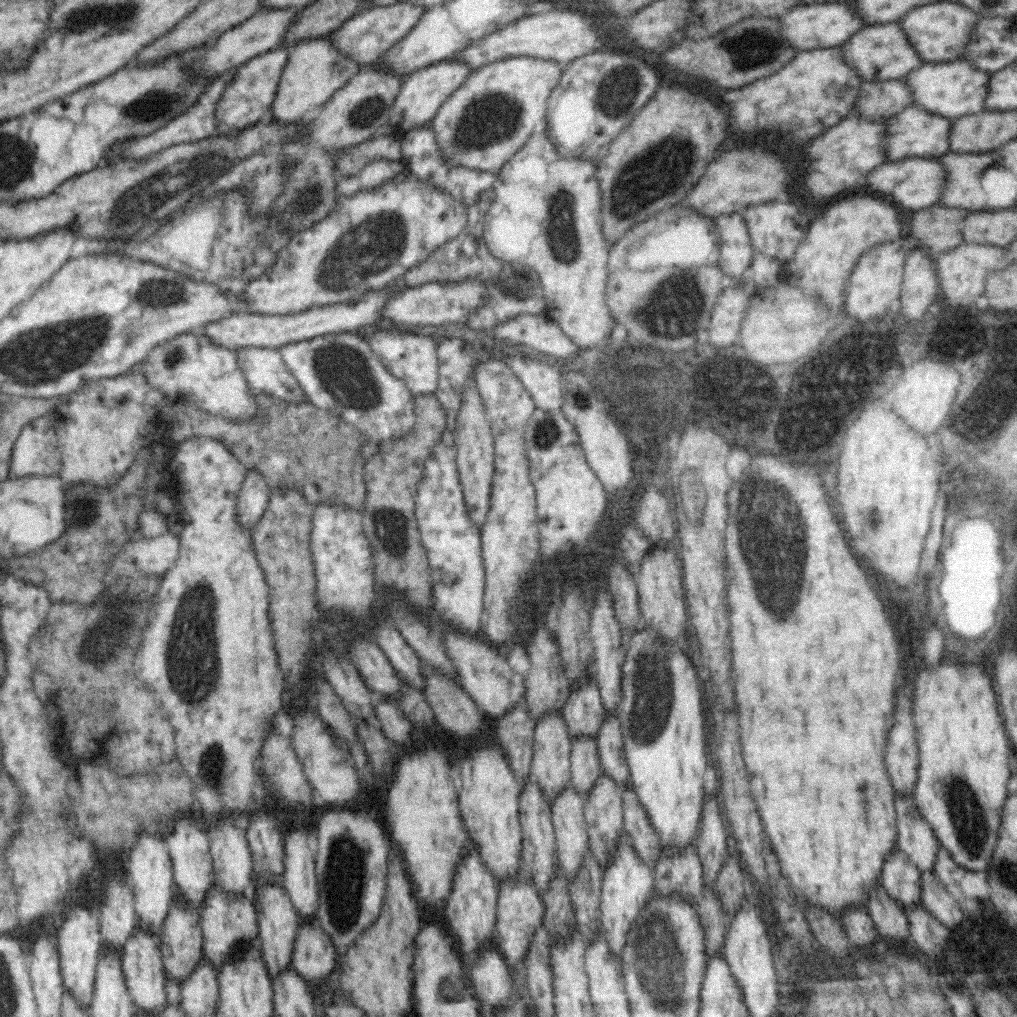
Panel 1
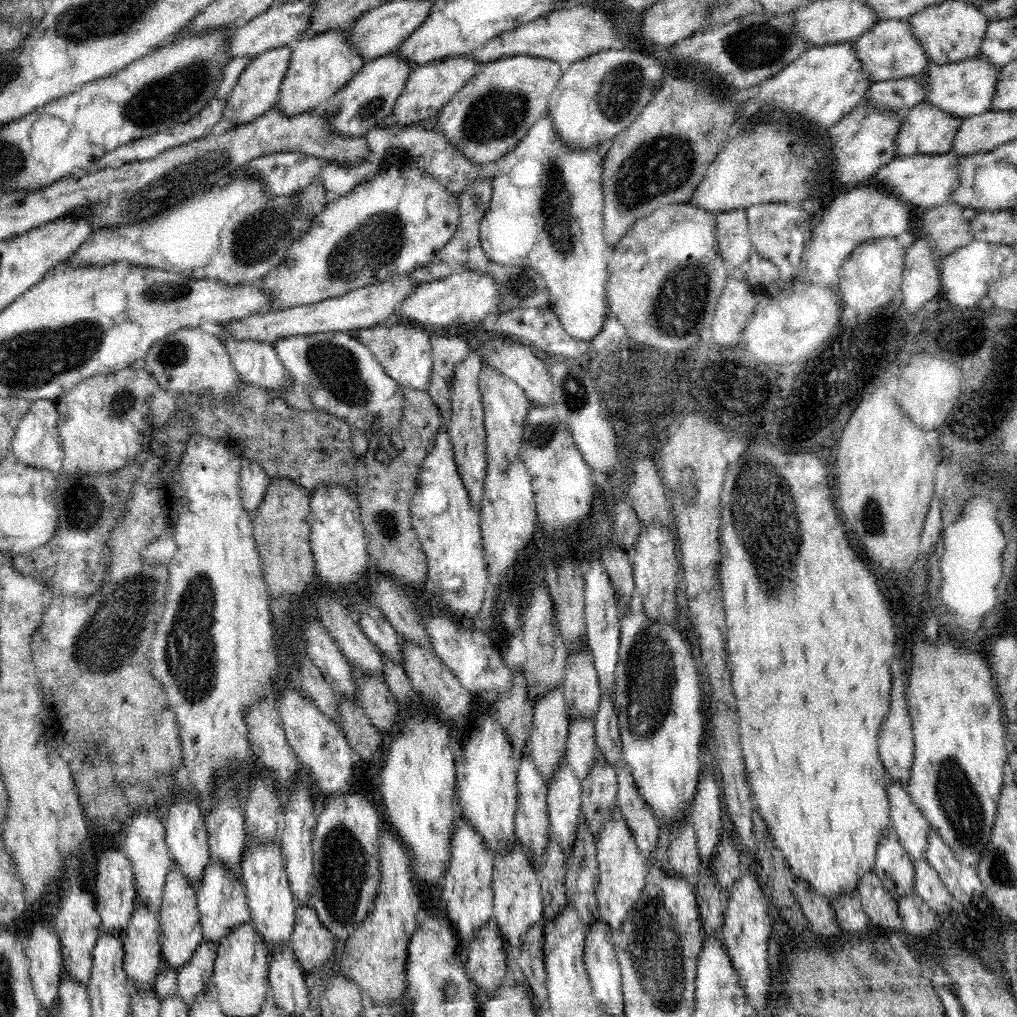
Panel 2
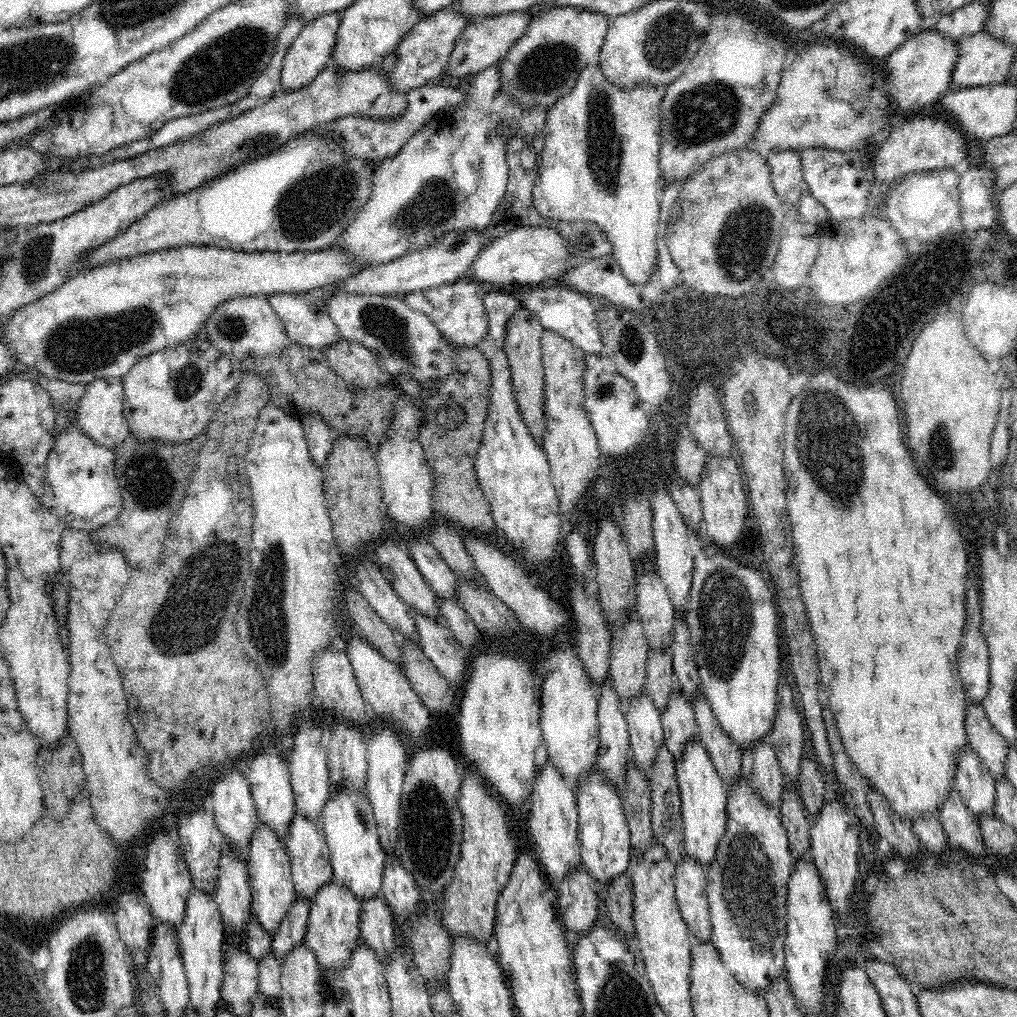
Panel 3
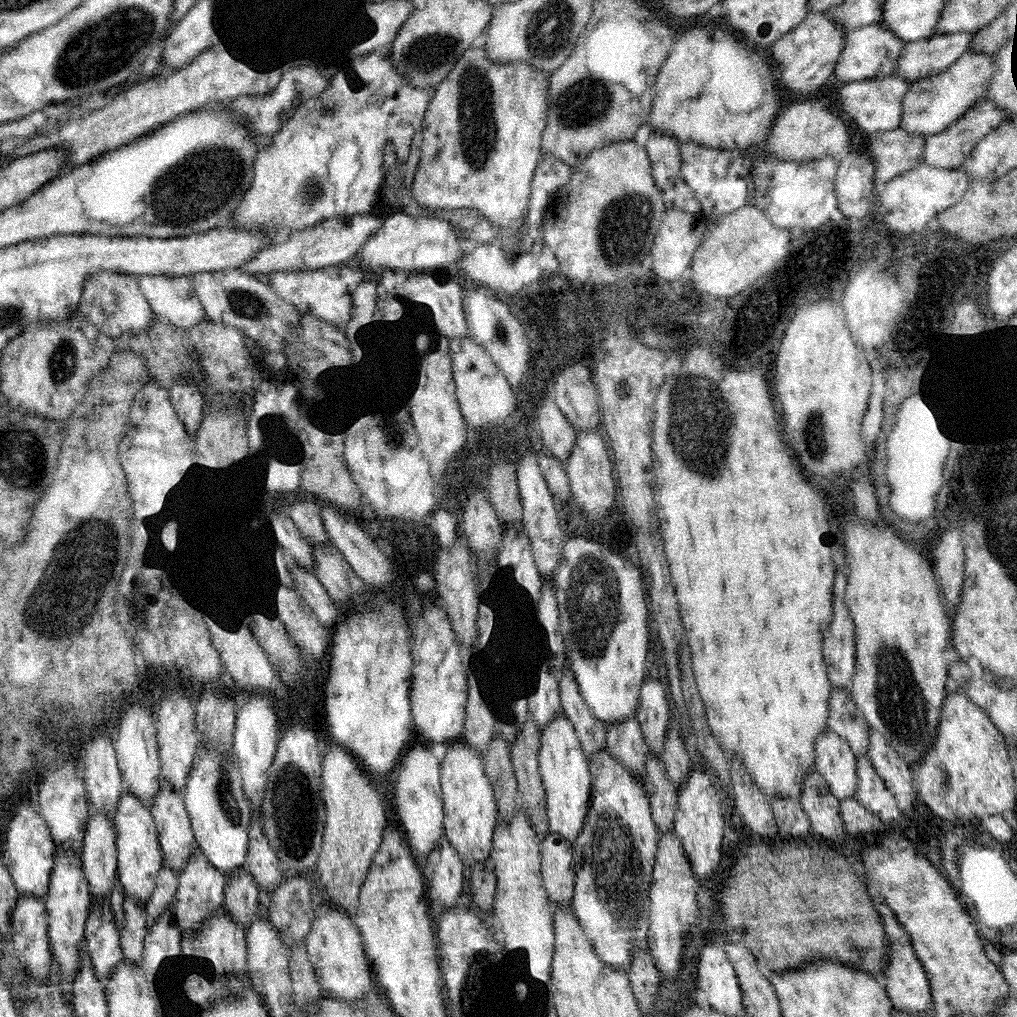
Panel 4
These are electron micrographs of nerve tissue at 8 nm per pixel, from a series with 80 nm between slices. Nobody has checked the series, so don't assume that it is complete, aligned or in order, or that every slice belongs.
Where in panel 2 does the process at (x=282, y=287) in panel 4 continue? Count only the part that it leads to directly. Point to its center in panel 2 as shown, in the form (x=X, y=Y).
(x=406, y=352)

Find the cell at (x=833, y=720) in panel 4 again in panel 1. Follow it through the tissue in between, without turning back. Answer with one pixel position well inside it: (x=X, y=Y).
(x=916, y=839)

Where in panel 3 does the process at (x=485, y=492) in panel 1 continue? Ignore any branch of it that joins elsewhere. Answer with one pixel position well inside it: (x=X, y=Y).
(x=524, y=347)

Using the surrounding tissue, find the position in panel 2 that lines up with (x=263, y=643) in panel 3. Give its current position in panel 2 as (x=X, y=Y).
(x=184, y=669)

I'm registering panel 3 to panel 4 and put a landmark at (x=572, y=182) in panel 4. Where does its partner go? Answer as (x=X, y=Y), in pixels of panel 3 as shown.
(x=695, y=190)

